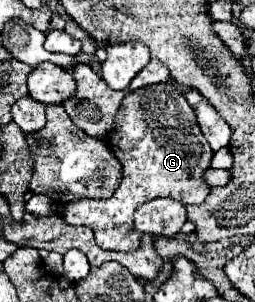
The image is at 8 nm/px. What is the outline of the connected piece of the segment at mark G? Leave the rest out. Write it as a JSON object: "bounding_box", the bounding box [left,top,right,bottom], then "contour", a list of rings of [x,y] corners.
{"bounding_box":[58,82,214,252],"contour":[[[170,82],[154,84],[150,94],[144,88],[136,90],[136,92],[128,94],[124,98],[122,106],[118,108],[118,114],[116,114],[118,118],[114,118],[114,128],[108,132],[108,138],[106,138],[110,150],[114,150],[114,156],[122,164],[122,182],[116,188],[116,192],[112,194],[112,198],[108,198],[108,200],[82,198],[82,200],[62,204],[58,208],[58,214],[66,224],[90,226],[94,230],[96,244],[104,250],[116,250],[116,252],[138,250],[140,234],[130,234],[128,230],[132,228],[132,222],[134,222],[132,214],[140,204],[160,198],[160,196],[178,200],[182,204],[200,204],[206,198],[206,194],[210,194],[210,186],[204,180],[204,172],[210,168],[214,152],[212,152],[210,144],[206,142],[204,134],[200,132],[200,126],[196,122],[196,112],[186,102],[184,94],[180,94],[178,90],[168,90],[166,86],[174,86],[174,84],[170,84]]]}

